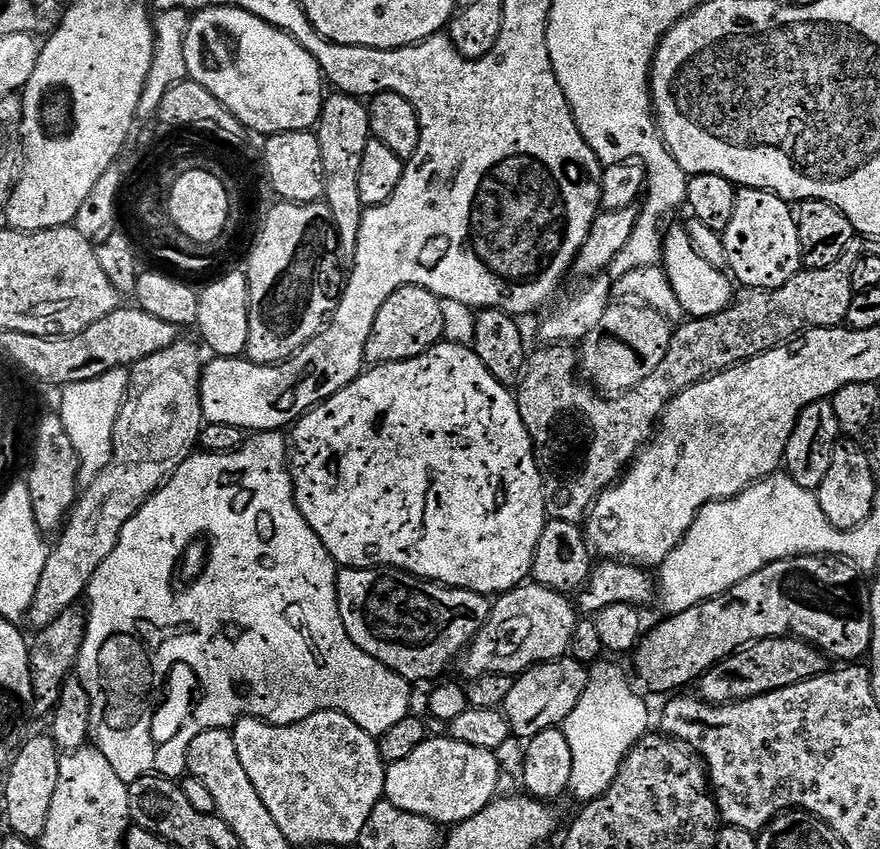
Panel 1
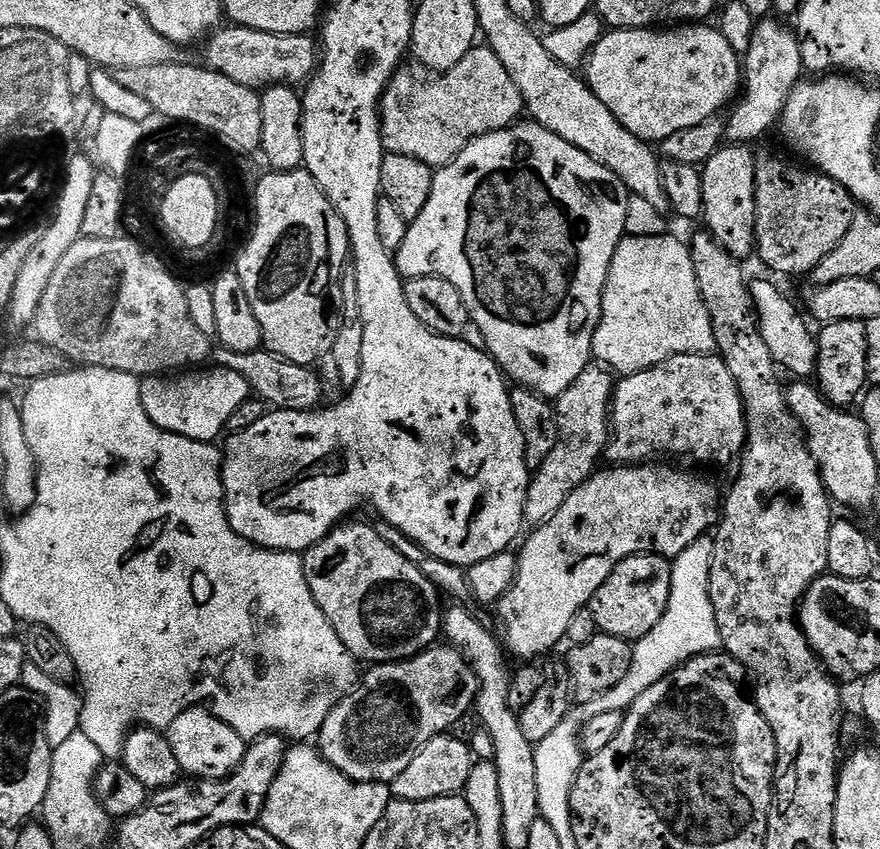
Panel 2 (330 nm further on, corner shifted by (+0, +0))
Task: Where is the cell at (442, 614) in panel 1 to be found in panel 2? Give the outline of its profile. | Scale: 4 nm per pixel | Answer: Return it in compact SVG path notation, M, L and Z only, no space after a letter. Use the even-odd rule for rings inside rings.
M344 522L333 528L331 534L322 538L303 553L306 582L318 602L318 610L326 614L326 622L334 626L334 634L342 638L342 646L358 662L365 665L392 664L396 660L409 660L420 652L426 652L441 639L445 609L440 608L442 593L434 587L430 578L418 570L407 558L402 558L394 546L390 546L377 534L375 527L368 524Z

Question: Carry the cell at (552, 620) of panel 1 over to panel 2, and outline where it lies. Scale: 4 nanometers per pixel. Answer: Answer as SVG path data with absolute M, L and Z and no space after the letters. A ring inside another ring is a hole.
M433 646L426 652L420 652L417 656L411 656L409 660L396 660L392 664L377 664L367 669L368 673L363 673L362 679L353 687L352 691L346 696L341 696L340 700L330 710L330 714L326 718L326 722L320 728L318 733L318 751L326 762L330 762L330 766L334 766L342 774L349 776L352 780L357 780L359 784L387 784L391 785L392 781L398 778L398 774L402 774L402 770L406 770L406 766L410 766L410 762L416 757L416 752L422 750L422 746L426 746L426 742L430 742L435 736L445 735L454 726L454 722L458 722L458 718L469 715L473 711L476 703L476 695L480 689L478 678L472 674L472 667L465 660L463 654L457 652L451 646Z

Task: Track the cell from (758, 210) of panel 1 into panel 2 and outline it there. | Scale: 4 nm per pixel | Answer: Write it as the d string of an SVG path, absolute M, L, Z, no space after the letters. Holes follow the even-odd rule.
M742 144L721 146L702 165L702 217L707 231L732 256L745 258L756 250L756 158L757 153Z

